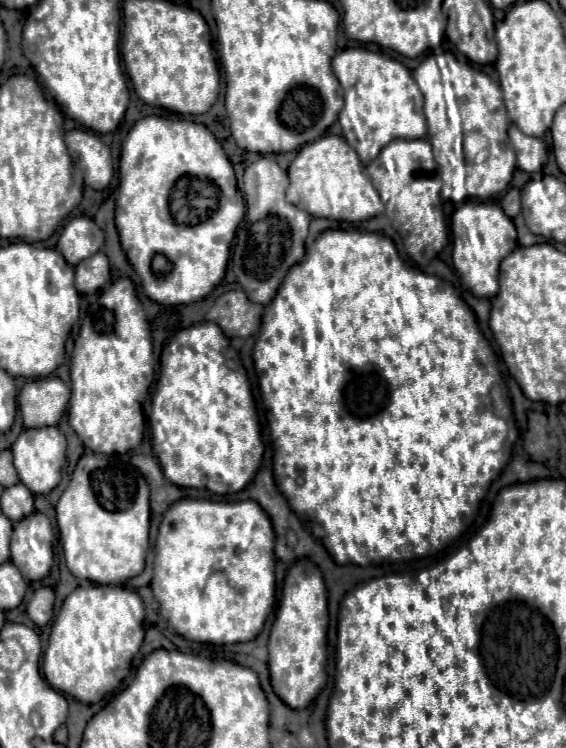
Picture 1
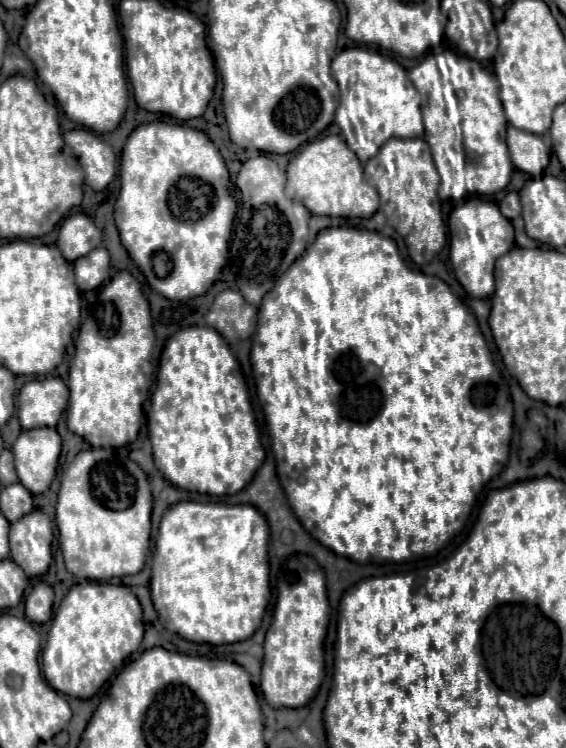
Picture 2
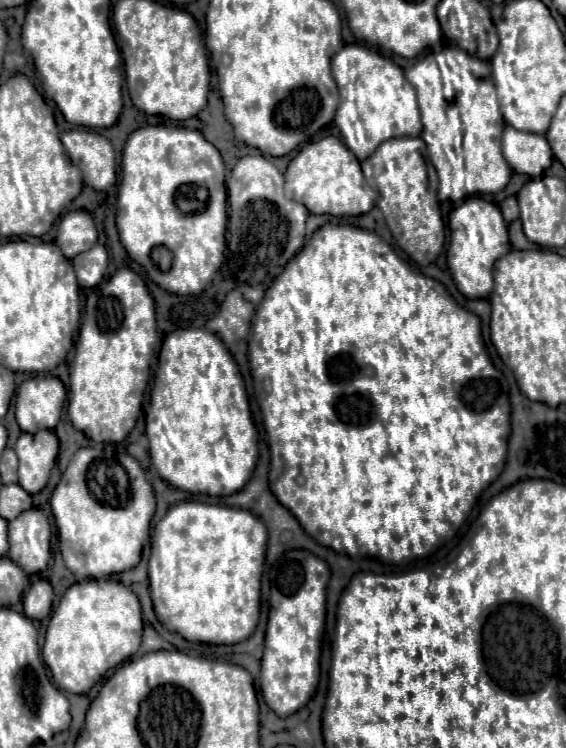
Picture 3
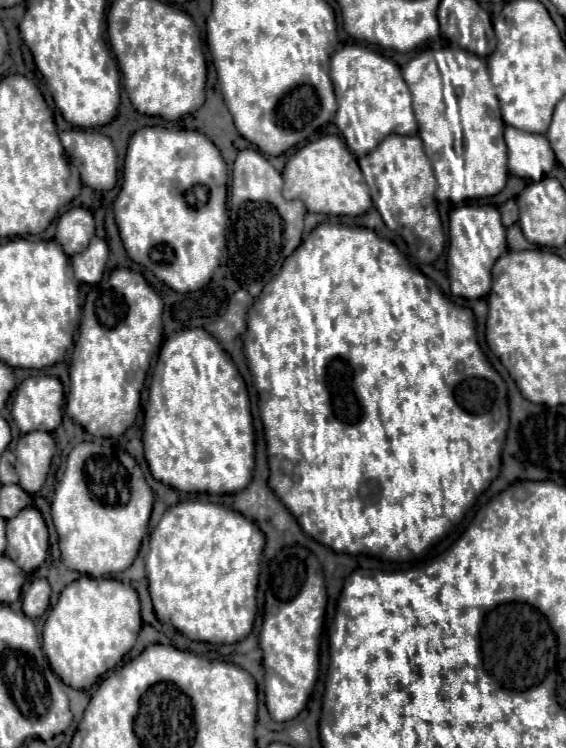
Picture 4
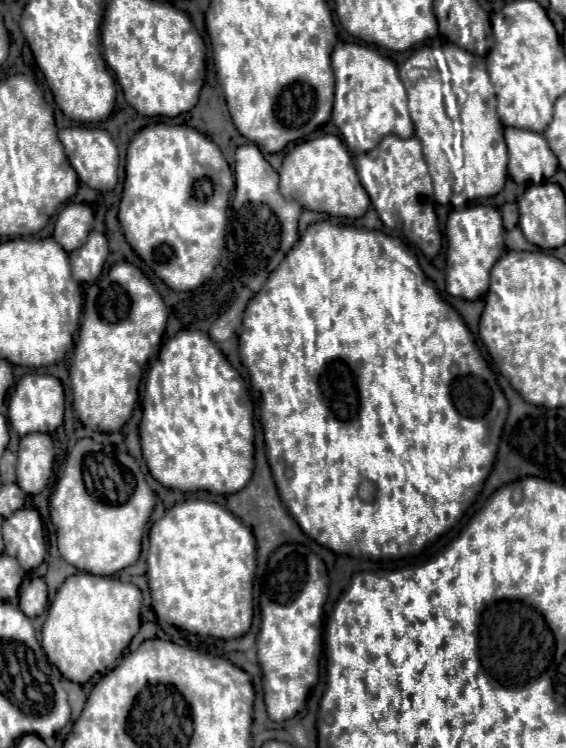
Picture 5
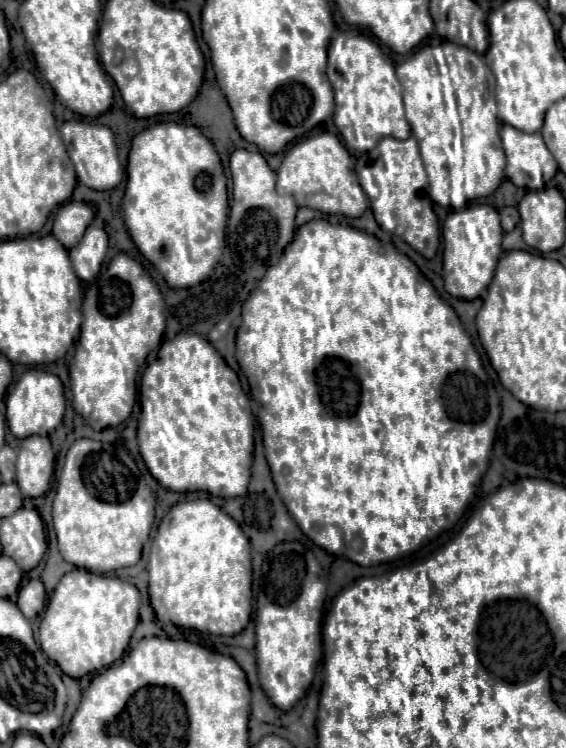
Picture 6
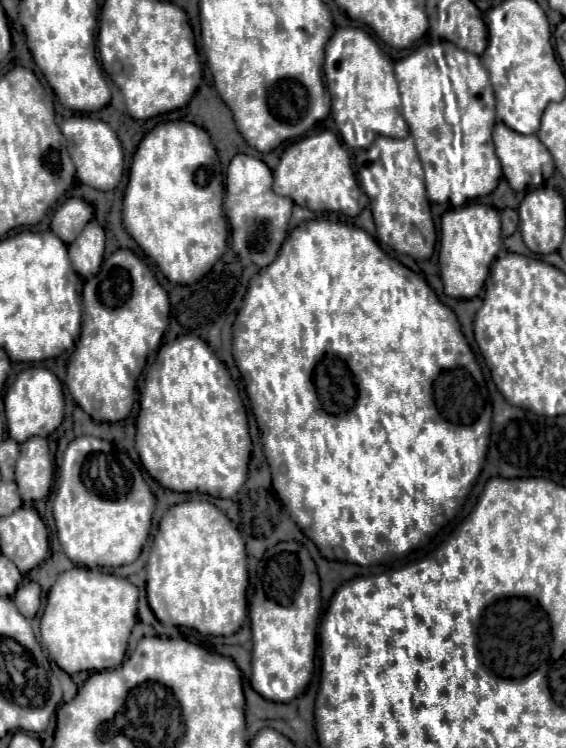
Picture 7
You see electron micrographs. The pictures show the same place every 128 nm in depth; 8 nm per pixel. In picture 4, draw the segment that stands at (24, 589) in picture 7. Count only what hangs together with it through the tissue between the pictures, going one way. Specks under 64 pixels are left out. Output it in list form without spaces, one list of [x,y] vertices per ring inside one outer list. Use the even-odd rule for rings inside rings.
[[[34,578],[22,594],[22,610],[28,618],[40,618],[50,604],[50,584],[46,578]]]

